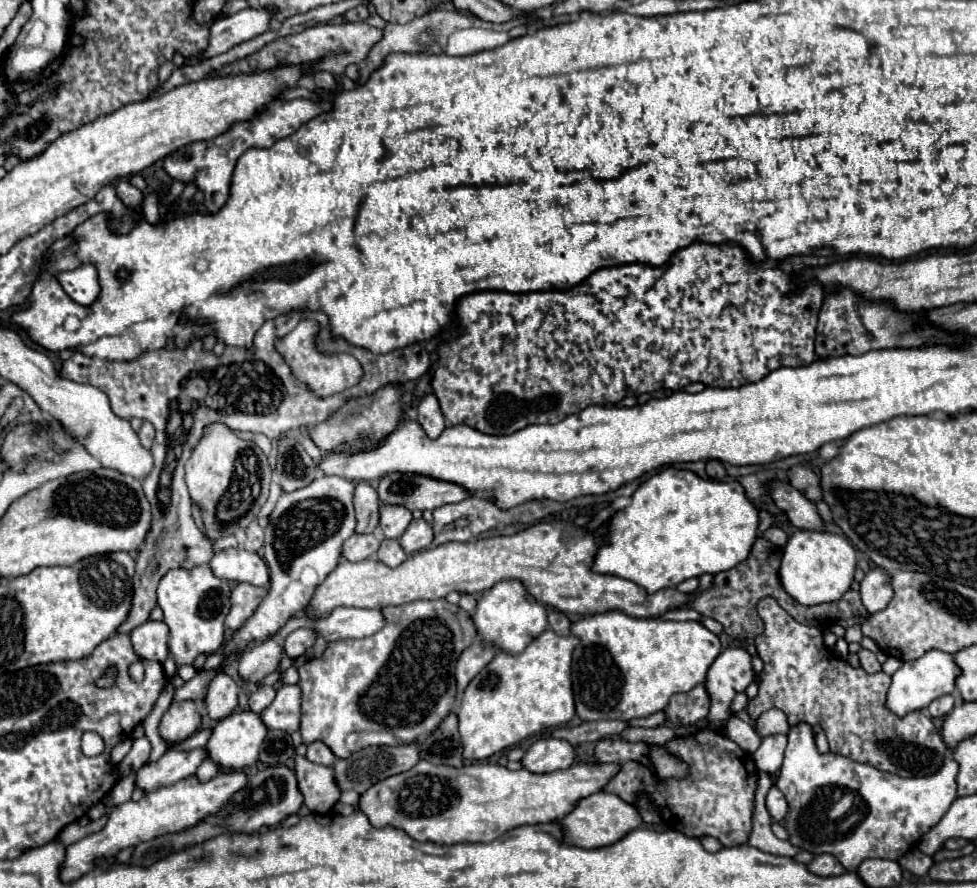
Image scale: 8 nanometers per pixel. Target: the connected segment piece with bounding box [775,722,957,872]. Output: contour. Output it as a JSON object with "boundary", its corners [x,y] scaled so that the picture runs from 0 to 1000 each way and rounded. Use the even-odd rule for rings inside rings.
{"boundary":[[[820,813],[808,822],[803,856],[793,885],[808,903],[808,917],[803,921],[803,932],[810,941],[808,948],[832,962],[853,962],[869,982],[877,982],[879,973],[887,966],[920,968],[941,950],[945,939],[965,921],[980,899],[977,869],[980,860],[973,851],[965,856],[957,872],[920,876],[853,847],[838,849],[832,820],[826,813]],[[865,892],[875,894],[871,914],[879,914],[883,921],[867,935],[863,944],[851,944],[851,935],[846,932],[851,923],[846,921],[846,914]]]}

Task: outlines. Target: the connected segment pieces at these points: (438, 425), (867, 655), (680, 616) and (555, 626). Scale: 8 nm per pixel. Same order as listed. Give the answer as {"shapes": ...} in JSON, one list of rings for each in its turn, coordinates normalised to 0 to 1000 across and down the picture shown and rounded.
{"shapes":[[[[435,444],[427,455],[427,464],[429,464],[427,473],[435,482],[437,491],[447,493],[455,482],[455,471],[453,471],[453,464],[449,459],[447,448],[443,444]]],[[[879,732],[879,743],[881,743],[881,752],[889,759],[896,759],[902,755],[902,748],[898,745],[896,736],[889,734],[889,732]]],[[[699,685],[699,687],[687,687],[677,696],[683,696],[683,698],[718,698],[720,694],[709,685]]],[[[566,687],[566,689],[562,691],[562,707],[564,707],[566,712],[570,712],[572,716],[582,716],[582,714],[584,714],[584,698],[582,698],[576,689]]]]}

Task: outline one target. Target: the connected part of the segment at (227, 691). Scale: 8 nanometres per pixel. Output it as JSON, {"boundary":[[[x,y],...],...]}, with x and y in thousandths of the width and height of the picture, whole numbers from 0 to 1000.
{"boundary":[[[228,757],[222,759],[210,786],[214,806],[218,811],[226,811],[234,806],[243,797],[243,784],[245,784],[245,773],[241,770],[241,766]]]}

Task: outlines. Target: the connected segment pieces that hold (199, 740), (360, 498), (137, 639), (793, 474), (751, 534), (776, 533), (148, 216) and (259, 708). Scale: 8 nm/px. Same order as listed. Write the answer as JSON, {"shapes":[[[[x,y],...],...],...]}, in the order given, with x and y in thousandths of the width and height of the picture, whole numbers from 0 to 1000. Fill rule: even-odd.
{"shapes":[[[[216,820],[204,822],[202,827],[198,827],[195,831],[191,831],[189,836],[185,836],[185,838],[181,838],[181,840],[175,840],[175,838],[173,838],[173,842],[187,842],[187,845],[195,845],[195,842],[206,842],[206,840],[210,840],[210,838],[212,838],[212,833],[214,833],[216,824],[218,824]]],[[[367,543],[363,547],[363,579],[365,579],[365,601],[380,601],[386,590],[388,590],[388,561],[386,561],[386,552],[376,545],[376,543]]],[[[153,698],[150,703],[140,705],[132,716],[142,741],[169,745],[169,741],[173,739],[173,730],[171,730],[173,707],[169,700]]],[[[810,525],[808,527],[808,545],[812,550],[816,550],[828,563],[840,563],[838,536],[832,529],[828,529],[824,525]]],[[[681,527],[668,534],[662,543],[658,543],[646,568],[634,574],[623,590],[623,615],[617,615],[609,626],[609,644],[627,646],[634,651],[642,651],[654,660],[658,660],[664,669],[697,658],[703,651],[715,651],[718,646],[736,646],[742,644],[756,633],[765,631],[769,624],[769,615],[775,608],[777,597],[777,577],[765,563],[763,552],[756,543],[750,541],[750,550],[744,543],[720,541],[705,529]]],[[[789,592],[789,595],[781,601],[781,606],[785,606],[785,608],[791,610],[791,613],[797,613],[797,615],[803,615],[803,613],[806,613],[806,601],[803,601],[799,595],[795,595],[795,592]]],[[[157,216],[146,225],[146,243],[153,252],[163,252],[163,218]]],[[[267,773],[255,784],[255,797],[259,802],[269,802],[279,788],[281,788],[284,777],[279,773]]]]}

